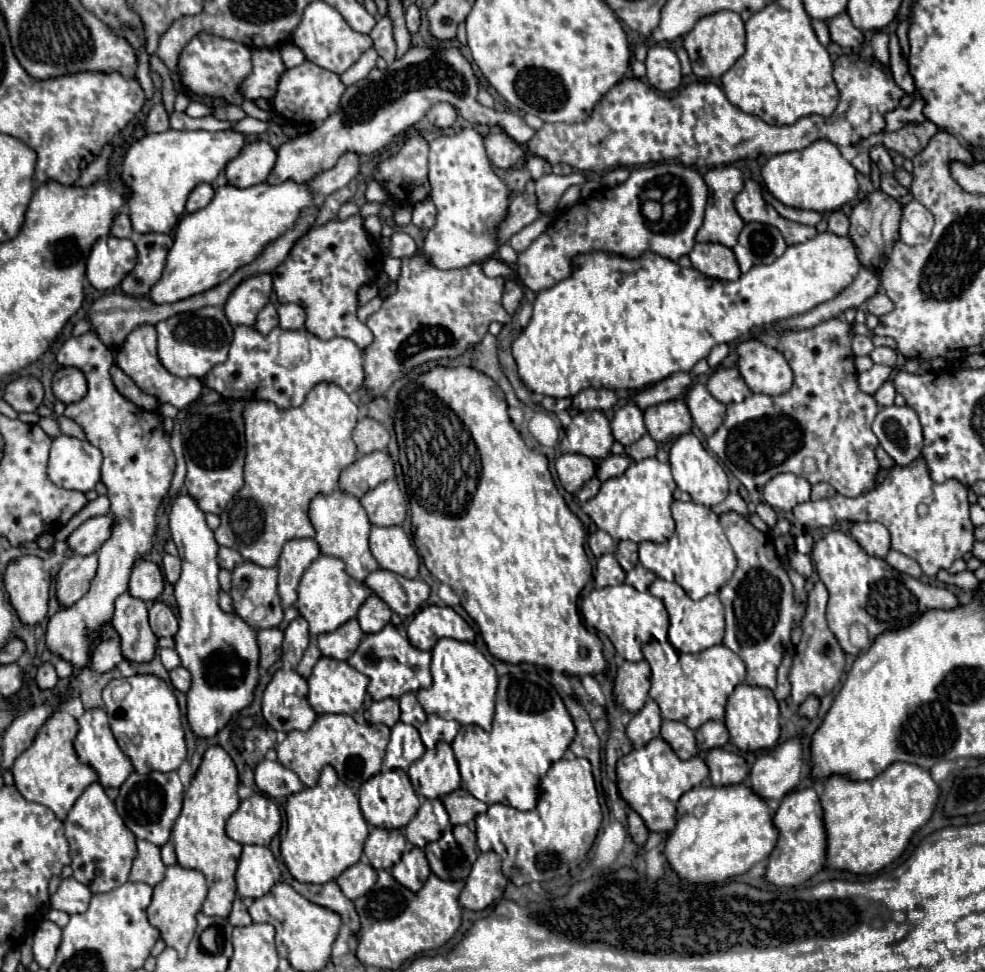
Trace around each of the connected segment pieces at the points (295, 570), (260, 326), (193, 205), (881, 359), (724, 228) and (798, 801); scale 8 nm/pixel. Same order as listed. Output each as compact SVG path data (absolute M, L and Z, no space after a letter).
M312 538L290 540L284 544L278 560L278 592L282 606L288 608L298 600L298 584L304 570L320 556L320 548Z
M266 304L266 306L260 310L254 328L256 328L260 334L268 334L268 332L270 332L272 328L276 328L276 326L278 326L278 314L276 314L276 308L274 308L272 304Z
M198 184L190 196L188 196L188 204L186 204L186 210L188 212L196 212L204 206L208 206L208 202L214 198L214 188L210 184Z
M874 348L870 358L876 364L888 364L888 366L896 366L896 350L892 348Z
M722 166L722 168L710 168L704 174L704 182L708 186L708 204L704 212L704 224L696 234L696 242L714 242L714 244L724 244L732 248L738 242L740 230L744 228L744 220L734 210L734 196L742 190L744 176L734 166Z
M812 788L790 792L782 800L780 808L774 812L772 822L778 830L778 842L766 862L766 882L780 886L780 888L800 886L824 868L826 832L824 832L822 808L818 802L818 794Z

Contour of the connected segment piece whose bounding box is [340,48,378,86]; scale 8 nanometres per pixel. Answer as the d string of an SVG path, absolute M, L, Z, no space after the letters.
M374 48L366 50L366 52L360 56L360 60L358 60L354 66L350 66L350 68L340 76L342 82L344 82L346 86L350 86L350 84L354 84L354 82L366 78L368 72L376 66L376 58L378 58L378 54L376 54Z

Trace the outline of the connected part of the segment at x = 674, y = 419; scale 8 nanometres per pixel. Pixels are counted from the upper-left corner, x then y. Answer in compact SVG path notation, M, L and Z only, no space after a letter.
M668 400L644 410L648 434L656 442L670 442L692 428L690 410L684 400Z

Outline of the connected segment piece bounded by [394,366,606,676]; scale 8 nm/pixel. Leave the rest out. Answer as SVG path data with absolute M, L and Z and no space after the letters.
M436 366L420 376L416 376L406 388L400 390L396 402L396 422L394 432L398 438L400 450L408 456L408 476L410 476L410 512L412 512L412 526L414 526L414 546L422 556L426 568L434 578L448 584L462 600L462 608L470 614L470 618L478 624L480 634L490 650L490 654L504 662L530 662L538 666L552 668L562 674L584 676L584 674L598 674L606 670L606 660L602 656L602 642L598 636L590 634L578 612L578 596L580 590L592 576L592 566L584 552L584 528L582 522L570 512L564 498L554 486L554 480L548 472L548 460L544 454L538 454L526 446L518 430L514 428L508 416L508 404L504 400L502 390L498 390L496 382L490 382L486 374L478 374L472 366Z

